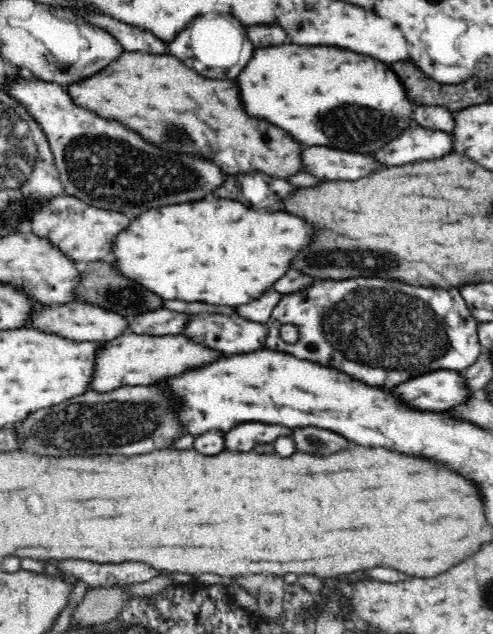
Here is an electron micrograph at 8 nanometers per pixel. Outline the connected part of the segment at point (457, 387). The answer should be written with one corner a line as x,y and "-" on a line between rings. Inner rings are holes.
436,370
422,374
420,378
398,384
390,392
400,394
402,402
410,408
428,412
448,412
450,408
466,404
468,398
474,396
470,394
464,372
458,370

